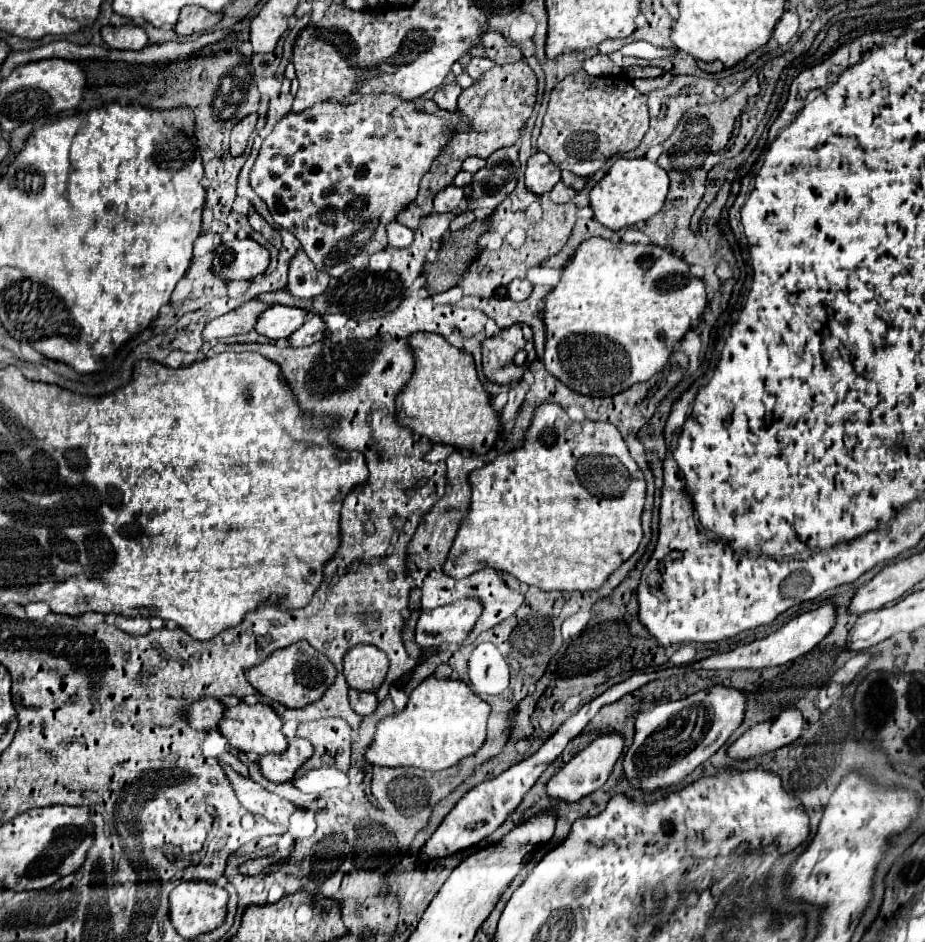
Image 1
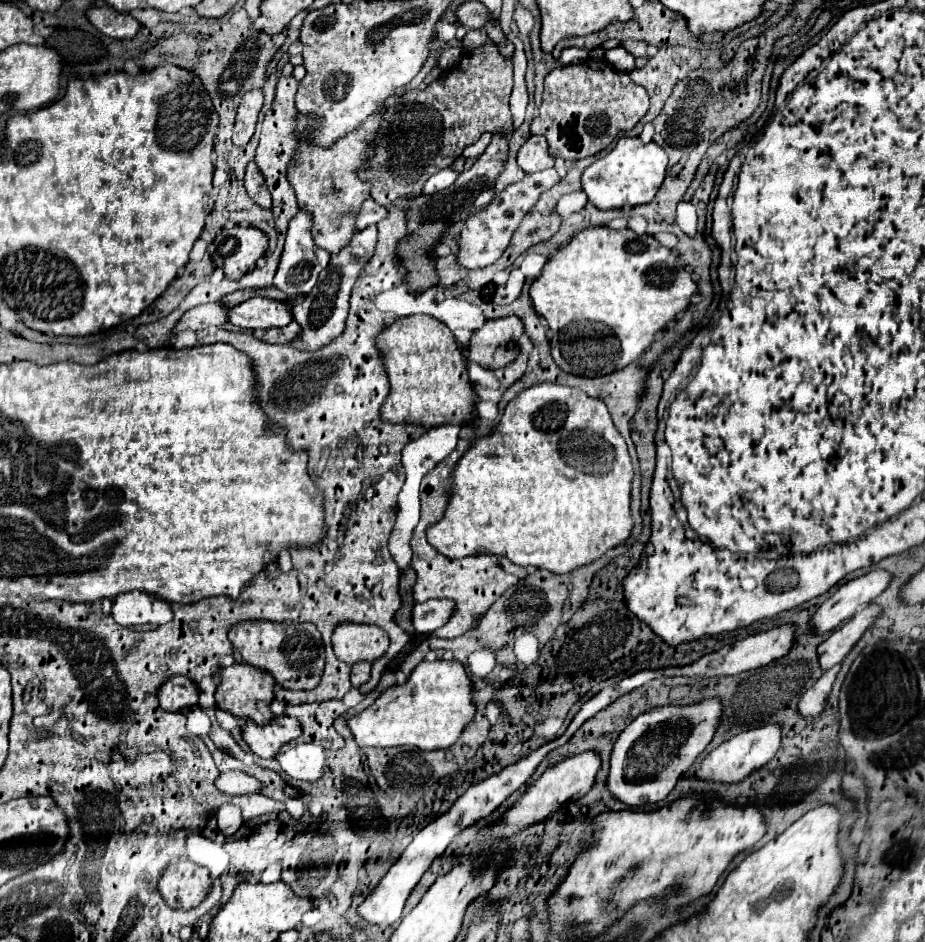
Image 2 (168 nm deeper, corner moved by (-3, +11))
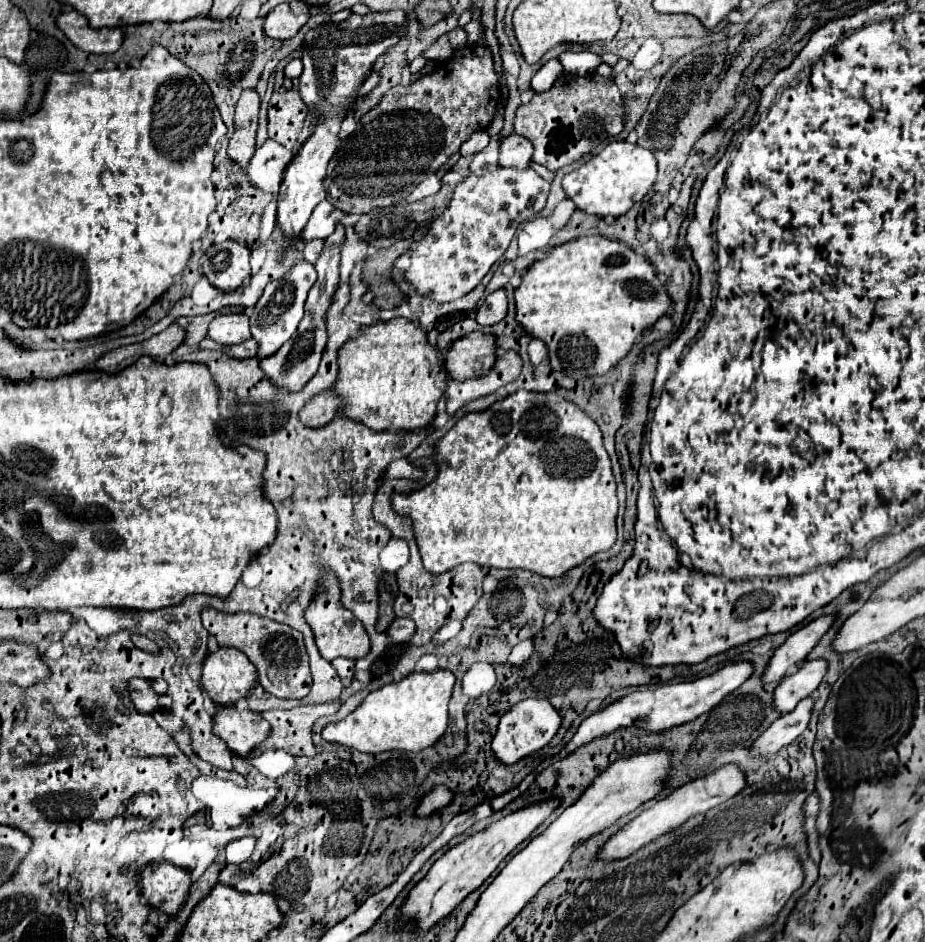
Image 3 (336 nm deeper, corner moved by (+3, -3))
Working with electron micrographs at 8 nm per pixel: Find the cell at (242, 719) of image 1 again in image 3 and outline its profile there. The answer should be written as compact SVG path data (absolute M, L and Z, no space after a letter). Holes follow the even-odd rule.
M218 648L206 656L202 666L200 684L210 700L220 706L234 706L238 700L248 698L258 684L256 668L238 650Z

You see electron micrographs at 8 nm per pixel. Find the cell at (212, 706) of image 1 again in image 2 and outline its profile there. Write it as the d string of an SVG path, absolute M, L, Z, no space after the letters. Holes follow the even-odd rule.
M168 676L158 690L158 704L164 710L180 712L198 704L198 688L186 676Z

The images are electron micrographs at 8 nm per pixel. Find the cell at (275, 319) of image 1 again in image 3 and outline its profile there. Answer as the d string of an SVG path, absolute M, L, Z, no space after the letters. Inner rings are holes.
M226 314L226 316L216 316L210 324L208 336L220 344L234 346L238 342L250 340L250 324L246 314Z

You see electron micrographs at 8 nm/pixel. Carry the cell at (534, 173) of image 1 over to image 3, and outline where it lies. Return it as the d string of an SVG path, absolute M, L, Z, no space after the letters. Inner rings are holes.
M512 134L500 146L500 166L512 166L516 170L530 168L532 152L532 144L526 138Z

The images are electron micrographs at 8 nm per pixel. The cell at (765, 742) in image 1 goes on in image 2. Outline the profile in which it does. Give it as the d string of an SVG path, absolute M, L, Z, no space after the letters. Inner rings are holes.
M768 724L762 728L754 728L748 732L742 732L726 742L722 742L716 750L712 750L700 764L700 768L694 772L696 780L704 782L722 782L722 784L738 784L754 770L762 768L766 762L770 762L780 748L780 726Z

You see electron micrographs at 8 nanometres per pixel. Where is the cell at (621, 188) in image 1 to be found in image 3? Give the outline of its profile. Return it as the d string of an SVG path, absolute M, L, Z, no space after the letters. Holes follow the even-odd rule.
M612 142L596 158L566 174L562 186L568 198L578 206L578 210L594 214L598 218L618 218L626 214L636 202L642 202L644 196L648 196L650 188L656 182L656 172L656 158L650 150L628 142Z

